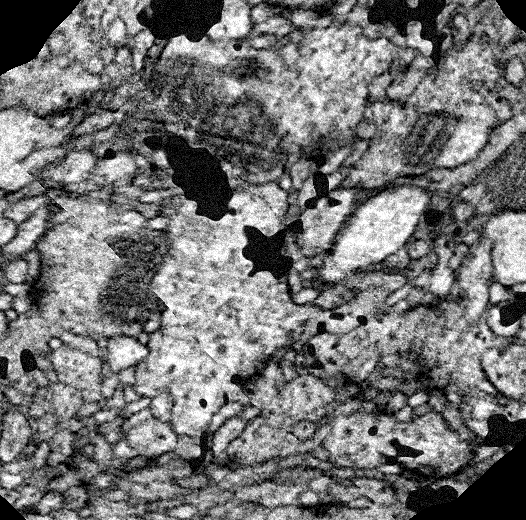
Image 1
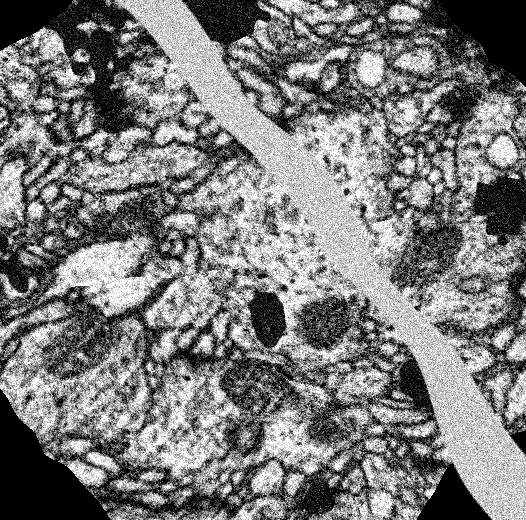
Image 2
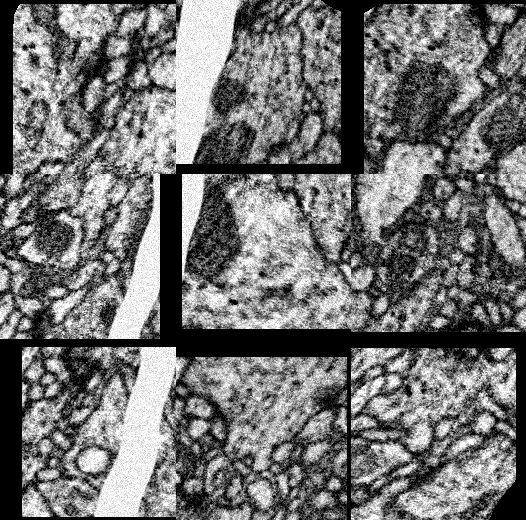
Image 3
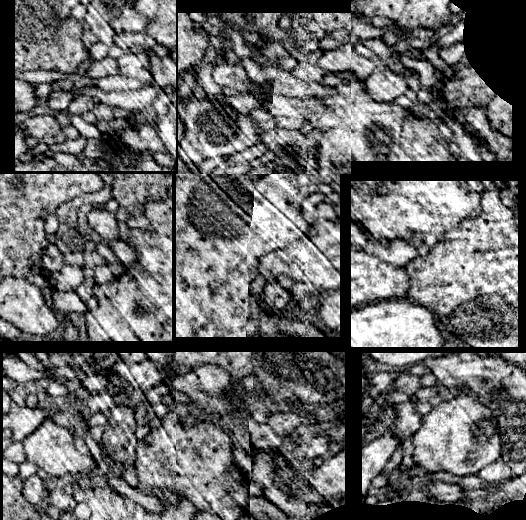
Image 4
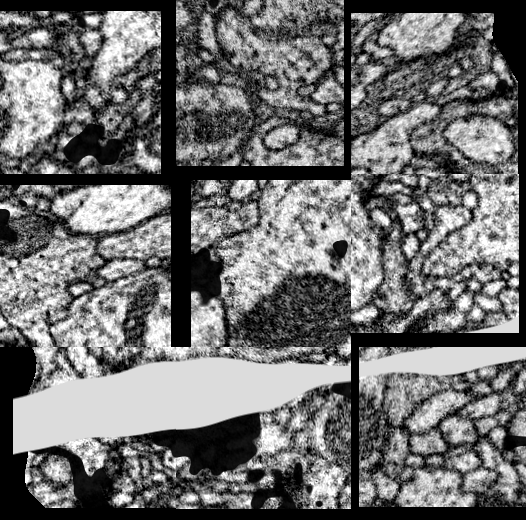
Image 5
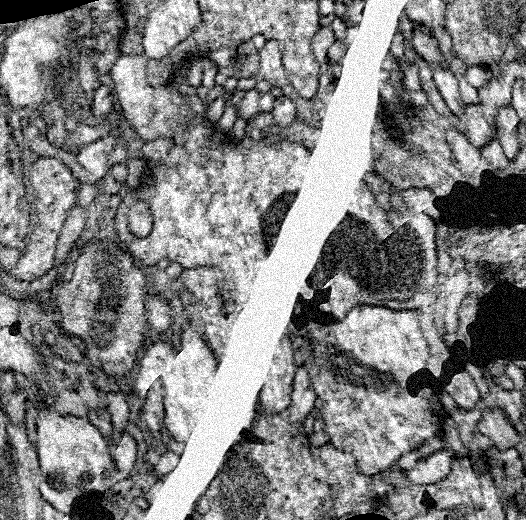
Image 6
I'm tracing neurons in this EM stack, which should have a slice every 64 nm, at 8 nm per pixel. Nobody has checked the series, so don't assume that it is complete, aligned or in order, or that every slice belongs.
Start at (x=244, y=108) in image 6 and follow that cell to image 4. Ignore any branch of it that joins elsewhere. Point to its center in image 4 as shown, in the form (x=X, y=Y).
(x=105, y=224)

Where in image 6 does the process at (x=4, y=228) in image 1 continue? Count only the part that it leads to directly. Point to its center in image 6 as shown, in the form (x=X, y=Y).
(x=410, y=147)

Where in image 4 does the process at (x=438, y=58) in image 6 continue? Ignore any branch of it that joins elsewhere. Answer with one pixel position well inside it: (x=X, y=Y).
(x=59, y=101)

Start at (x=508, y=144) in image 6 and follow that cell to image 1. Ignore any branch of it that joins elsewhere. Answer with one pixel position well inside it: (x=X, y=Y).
(x=18, y=212)

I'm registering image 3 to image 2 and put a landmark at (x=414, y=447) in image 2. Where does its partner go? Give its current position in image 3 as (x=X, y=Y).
(x=12, y=191)

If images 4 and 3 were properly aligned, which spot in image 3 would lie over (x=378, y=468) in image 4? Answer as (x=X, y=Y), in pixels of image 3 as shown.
(x=516, y=239)

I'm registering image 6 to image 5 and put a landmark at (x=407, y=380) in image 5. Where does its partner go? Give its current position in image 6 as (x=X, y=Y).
(x=440, y=175)

